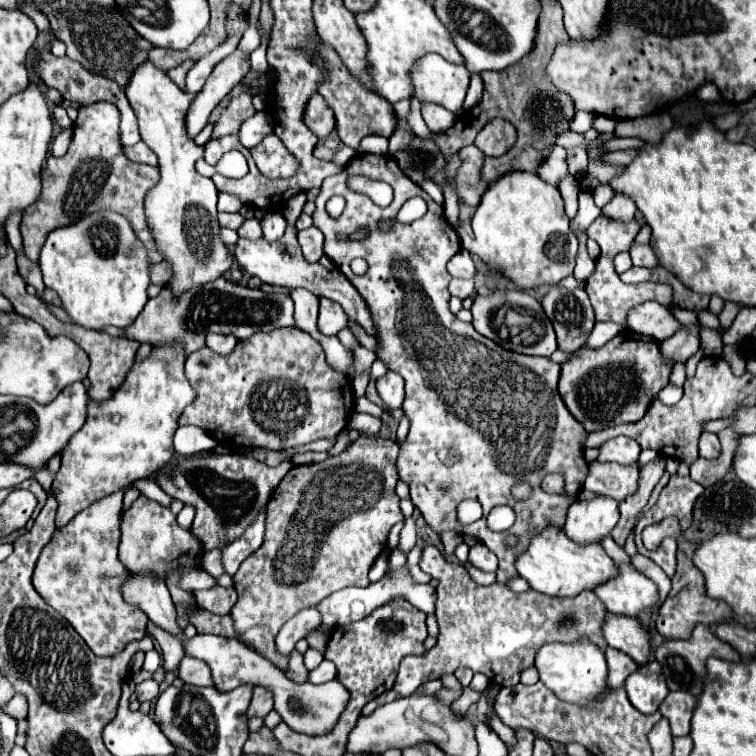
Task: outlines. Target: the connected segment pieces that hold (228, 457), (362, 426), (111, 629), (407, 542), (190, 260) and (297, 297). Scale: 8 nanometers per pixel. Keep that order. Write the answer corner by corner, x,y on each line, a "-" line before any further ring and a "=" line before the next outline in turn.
199,451
187,457
173,455
169,465
171,471
155,473
155,481
171,497
195,507
197,515
193,519
193,533
203,543
205,551
235,541
255,519
259,509
267,505
273,489
293,467
291,461
285,461
279,467
267,467
265,463
245,459
233,453
217,455
211,451
=
355,413
353,421
351,421
351,429
365,433
365,435
377,435
381,431
381,419
373,417
373,415
365,415
365,413
=
117,491
77,513
65,527
53,533
33,571
35,591
59,611
85,639
89,649
101,657
115,655
123,651
129,641
141,639
149,621
145,613
137,609
137,605
129,605
121,593
129,577
127,567
117,557
121,509
123,491
=
407,517
403,521
403,529
401,529
401,539
399,539
399,547
409,553
417,543
417,531
415,531
415,517
=
143,61
143,65
133,71
125,87
125,95
137,115
141,139
159,157
161,179
147,193
145,213
157,241
157,249
165,255
165,261
173,265
171,289
179,295
191,285
209,283
231,269
233,255
219,239
219,189
211,179
195,171
195,161
203,158
204,147
195,145
185,133
185,113
193,101
193,95
181,91
169,75
163,69
157,69
151,61
=
293,289
291,299
295,303
295,323
301,331
317,337
317,309
319,309
319,297
305,291
305,289

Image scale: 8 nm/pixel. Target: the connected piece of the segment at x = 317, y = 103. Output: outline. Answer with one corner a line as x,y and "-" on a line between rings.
313,93
313,97
305,105
305,125
319,137
327,137
335,129
333,111
325,105
323,97
319,93

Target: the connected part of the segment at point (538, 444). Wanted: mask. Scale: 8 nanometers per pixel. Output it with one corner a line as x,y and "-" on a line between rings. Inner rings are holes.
363,153
361,157
355,157
341,175
327,177
321,185
321,193
315,199
315,213
313,213
313,225
325,235
325,255
339,267
339,271
351,281
351,285
361,293
363,301
367,303
373,323
375,323
375,355
379,361
383,361
391,371
399,373
405,379
405,401
403,411
411,423
409,435
405,443
401,445
397,469
399,477
409,483
411,489
411,501
425,517
427,525
433,531
445,531
455,529
459,533
475,535
483,545
487,545
497,557
499,557
499,569
497,569
497,583
505,583
509,577
517,575
515,571
515,557
525,551
529,545
529,539
547,525
563,525
567,507
571,501
565,495
551,495
541,489
541,481
549,473
559,473
565,479
567,493
577,493
583,487
583,481
587,477
587,461
583,457
581,441
585,437
585,429
575,417
567,411
565,403
561,401
557,393
557,379
559,379
559,365
553,363
549,357
527,357
513,351
503,349
501,345
493,343
491,339
479,335
471,323
457,321
455,315
449,311
449,281
451,275
445,269
445,263
461,249
461,239
457,231
447,223
443,215
443,207
437,205
423,189
419,189
405,173
401,173
397,161
393,161
391,155
369,155
-
349,175
365,175
369,179
385,181
393,187
395,199
389,207
375,205
369,197
353,193
347,189
345,181
-
331,195
345,197
347,205
339,219
331,219
325,211
327,199
-
421,195
427,201
427,213
425,217
413,221
413,223
395,223
393,229
385,235
377,229
377,223
381,219
391,219
397,215
401,205
413,197
-
359,229
367,229
367,237
361,241
339,241
337,233
351,235
-
353,259
365,259
369,263
369,269
365,275
357,277
349,269
349,263
-
517,481
529,481
533,485
533,495
527,501
515,503
511,497
511,487
-
465,499
477,499
481,503
483,516
475,523
463,525
457,519
457,505
-
495,505
511,505
515,509
515,523
511,529
503,533
495,533
487,527
485,519
489,511
-
515,535
517,545
507,547
505,539

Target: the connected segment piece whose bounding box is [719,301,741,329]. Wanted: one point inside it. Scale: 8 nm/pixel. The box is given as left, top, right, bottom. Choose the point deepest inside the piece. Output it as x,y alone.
731,309

